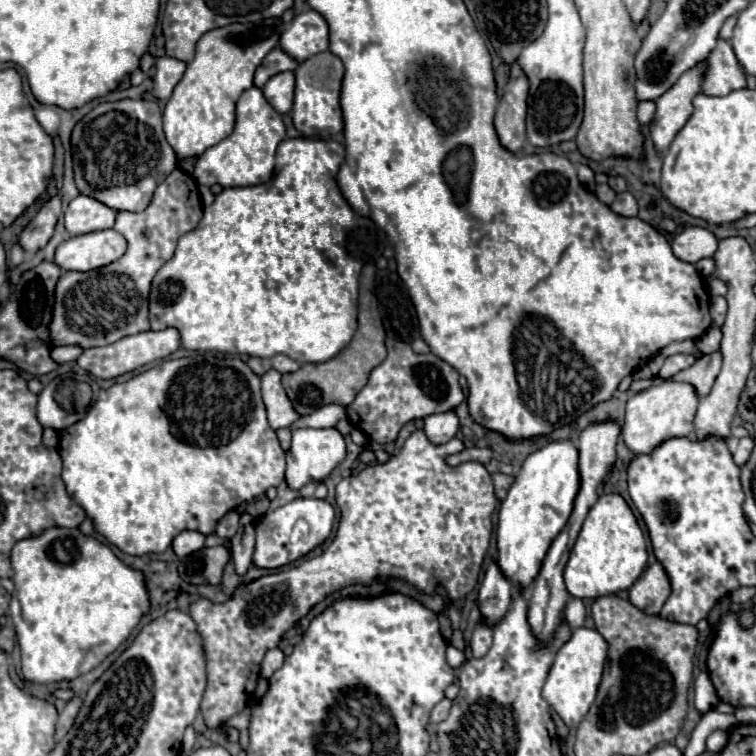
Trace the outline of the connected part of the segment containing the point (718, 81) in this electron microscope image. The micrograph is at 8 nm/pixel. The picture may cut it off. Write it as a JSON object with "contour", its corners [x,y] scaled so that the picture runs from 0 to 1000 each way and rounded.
{"contour":[[[950,52],[950,60],[939,70],[934,81],[934,91],[929,97],[929,123],[963,126],[966,120],[984,115],[987,115],[987,99],[976,86],[966,57]]]}

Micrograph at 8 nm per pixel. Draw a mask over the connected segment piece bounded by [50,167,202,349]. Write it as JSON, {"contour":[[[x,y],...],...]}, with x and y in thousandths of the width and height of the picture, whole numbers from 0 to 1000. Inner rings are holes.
{"contour":[[[233,221],[204,253],[204,261],[198,266],[198,271],[185,279],[185,282],[172,282],[172,279],[156,279],[153,284],[153,295],[151,303],[169,319],[169,329],[167,335],[132,356],[124,358],[114,358],[114,361],[98,361],[90,358],[82,364],[82,369],[77,372],[74,380],[74,401],[71,401],[71,422],[66,427],[66,440],[71,443],[71,456],[106,456],[111,462],[116,459],[135,459],[135,456],[146,456],[153,454],[161,446],[169,443],[180,443],[193,438],[196,430],[196,388],[198,388],[198,374],[206,364],[206,358],[230,337],[233,321],[235,316],[246,308],[254,306],[262,292],[267,290],[267,266],[265,266],[265,255],[262,255],[262,245],[259,237],[241,226],[238,221]]]}

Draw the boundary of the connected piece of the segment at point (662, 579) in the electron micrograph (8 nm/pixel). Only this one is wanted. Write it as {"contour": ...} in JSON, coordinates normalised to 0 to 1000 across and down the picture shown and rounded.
{"contour":[[[868,742],[833,776],[833,798],[857,813],[870,813],[876,800],[881,798],[886,782],[889,782],[886,766],[884,766],[878,750]]]}

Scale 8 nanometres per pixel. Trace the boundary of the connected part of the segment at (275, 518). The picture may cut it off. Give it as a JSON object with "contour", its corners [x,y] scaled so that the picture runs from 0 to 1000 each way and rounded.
{"contour":[[[389,660],[362,676],[354,676],[347,681],[339,692],[339,721],[333,745],[344,753],[368,753],[373,747],[381,747],[405,731],[410,731],[415,724],[429,718],[439,702],[442,694],[442,673],[429,660]]]}

